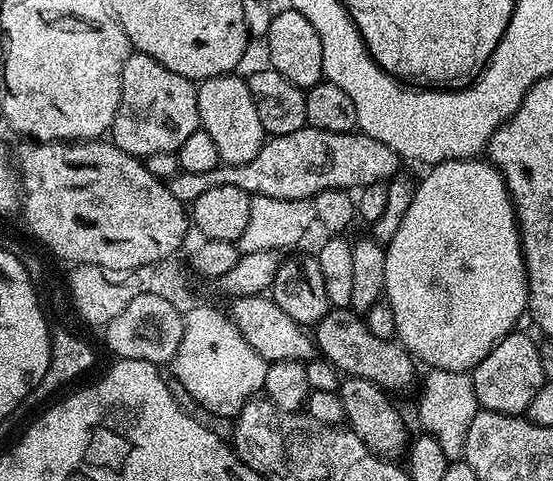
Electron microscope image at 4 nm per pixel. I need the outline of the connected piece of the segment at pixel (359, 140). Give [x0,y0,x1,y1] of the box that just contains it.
[167,126,401,204]

